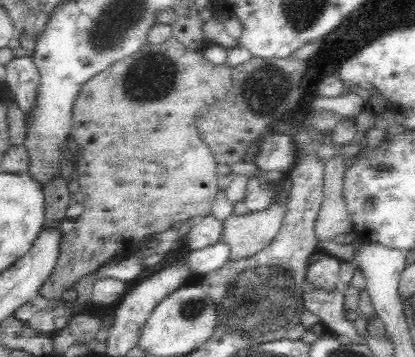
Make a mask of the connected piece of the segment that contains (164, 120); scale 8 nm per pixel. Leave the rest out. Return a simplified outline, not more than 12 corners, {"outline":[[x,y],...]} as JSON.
{"outline":[[172,37],[82,86],[83,212],[51,305],[146,236],[212,216],[195,119],[228,65]]}

